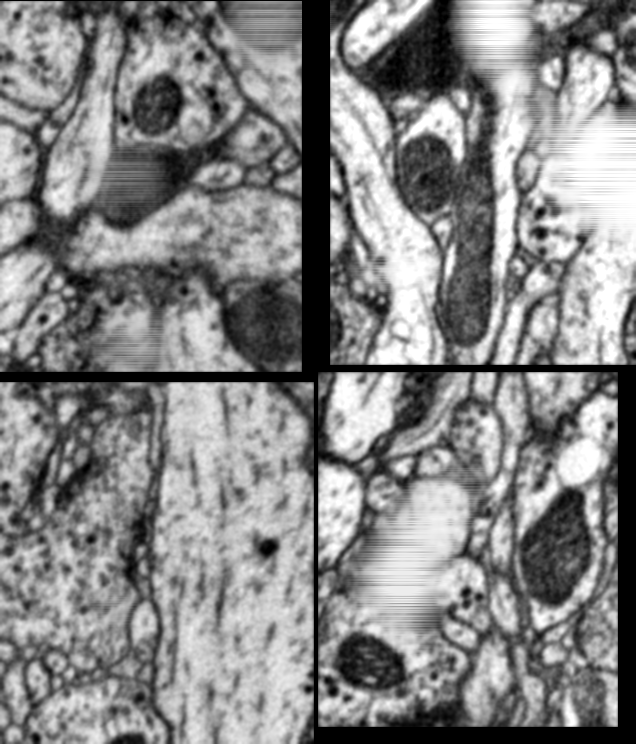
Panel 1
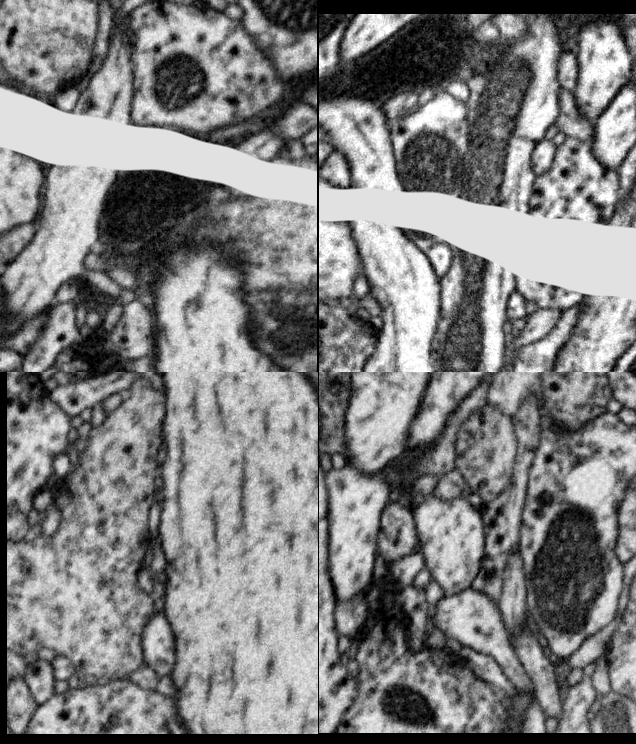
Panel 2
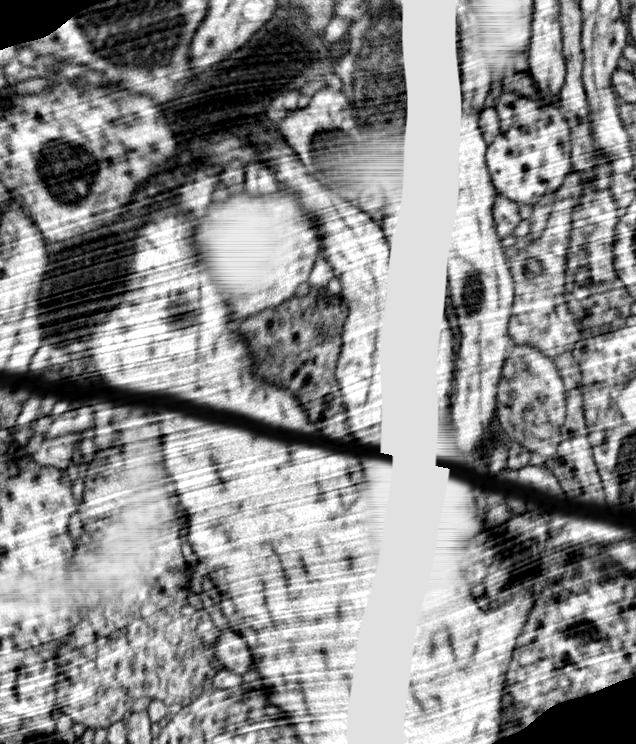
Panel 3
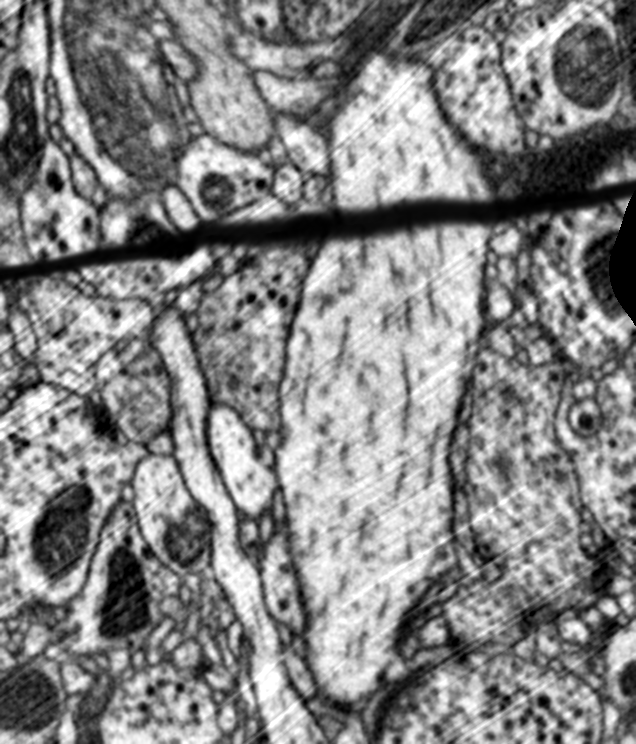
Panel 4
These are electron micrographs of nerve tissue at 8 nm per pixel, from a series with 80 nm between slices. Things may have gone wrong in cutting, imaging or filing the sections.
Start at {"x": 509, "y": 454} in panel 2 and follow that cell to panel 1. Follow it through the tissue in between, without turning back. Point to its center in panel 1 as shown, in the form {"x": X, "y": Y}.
{"x": 476, "y": 437}

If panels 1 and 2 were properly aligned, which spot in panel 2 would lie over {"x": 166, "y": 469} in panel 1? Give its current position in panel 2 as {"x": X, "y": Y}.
{"x": 173, "y": 462}

